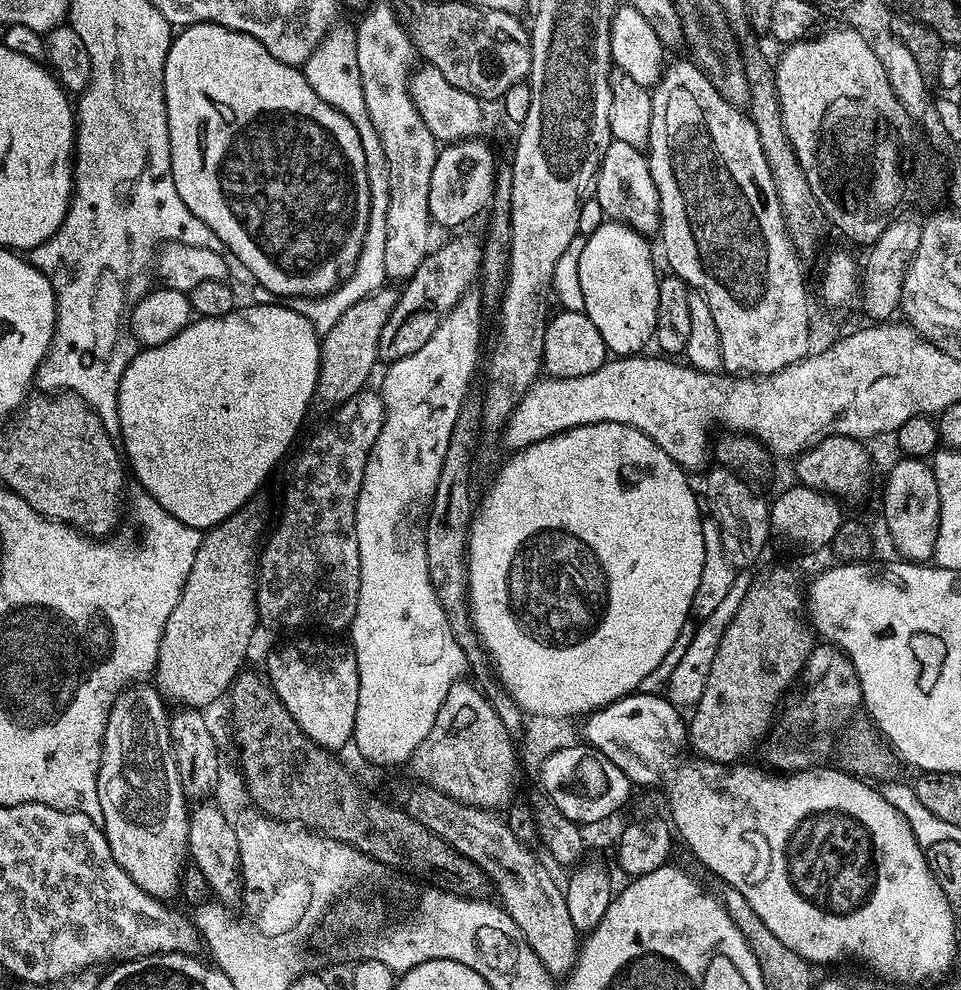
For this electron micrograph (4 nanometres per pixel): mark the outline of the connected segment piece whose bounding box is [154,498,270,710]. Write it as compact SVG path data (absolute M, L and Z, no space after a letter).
M260 499L249 500L200 537L182 598L178 598L178 606L174 606L174 614L166 622L154 673L156 691L165 701L180 704L176 706L207 709L207 704L214 703L231 686L248 656L258 625L256 585L260 553L270 528L268 504Z

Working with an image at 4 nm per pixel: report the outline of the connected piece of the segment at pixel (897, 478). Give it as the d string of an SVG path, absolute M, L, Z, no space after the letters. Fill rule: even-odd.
M900 458L900 461L892 468L892 473L888 476L888 481L884 484L884 520L888 523L888 536L892 539L892 544L896 547L895 555L908 562L928 562L936 555L936 539L938 538L938 526L940 525L940 495L938 494L938 482L936 475L932 473L931 463L924 458Z

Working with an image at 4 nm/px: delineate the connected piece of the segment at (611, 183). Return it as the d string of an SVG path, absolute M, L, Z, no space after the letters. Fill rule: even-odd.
M612 140L603 156L600 172L596 175L594 198L602 206L605 217L617 224L629 224L635 232L656 234L660 231L660 199L650 174L647 155L626 142Z

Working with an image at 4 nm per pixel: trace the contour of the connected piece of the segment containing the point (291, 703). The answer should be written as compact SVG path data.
M304 636L276 648L268 656L268 680L271 691L286 706L290 718L317 744L319 748L337 750L349 747L354 730L354 714L358 714L358 662L351 643L323 640L320 636Z

